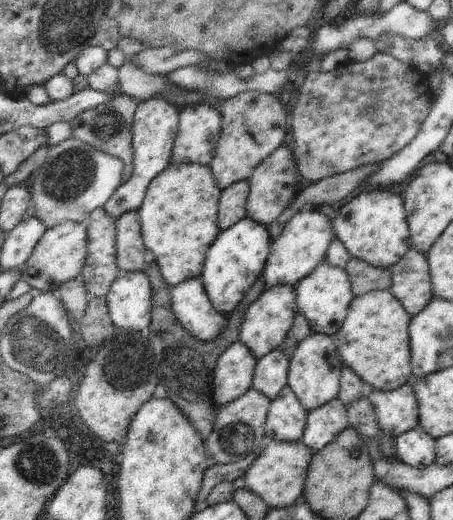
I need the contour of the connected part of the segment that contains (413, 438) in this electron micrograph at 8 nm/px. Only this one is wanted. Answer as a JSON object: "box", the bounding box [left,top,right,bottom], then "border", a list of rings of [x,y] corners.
{"box":[393,425,437,468],"border":[[[420,425],[397,436],[393,441],[396,458],[414,468],[424,468],[436,460],[437,440],[426,434]]]}

